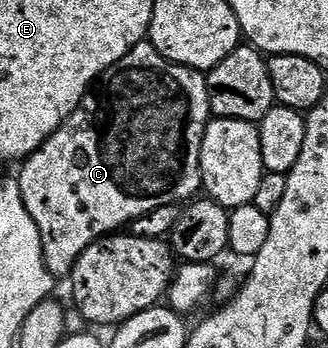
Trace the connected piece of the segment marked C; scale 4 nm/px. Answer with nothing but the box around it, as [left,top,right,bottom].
[16,40,210,279]

